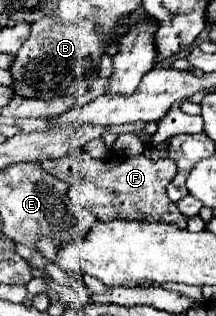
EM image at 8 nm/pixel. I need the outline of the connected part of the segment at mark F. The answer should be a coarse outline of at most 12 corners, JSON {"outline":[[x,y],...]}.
{"outline":[[92,159],[40,165],[100,221],[188,223],[166,195],[176,161]]}

